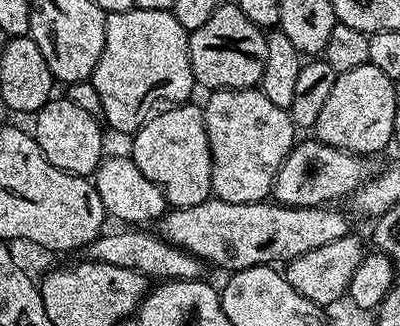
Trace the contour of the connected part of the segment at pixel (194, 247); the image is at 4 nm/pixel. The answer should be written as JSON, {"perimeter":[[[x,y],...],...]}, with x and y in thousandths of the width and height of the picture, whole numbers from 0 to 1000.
{"perimeter":[[[530,601],[503,626],[420,641],[393,681],[393,715],[468,779],[480,779],[500,807],[530,804],[533,813],[568,828],[565,834],[585,834],[635,816],[715,810],[730,791],[758,785],[788,761],[810,758],[833,736],[875,721],[883,706],[875,675],[853,647],[828,641],[838,638],[820,638],[815,629],[700,632],[678,613],[583,626]]]}

